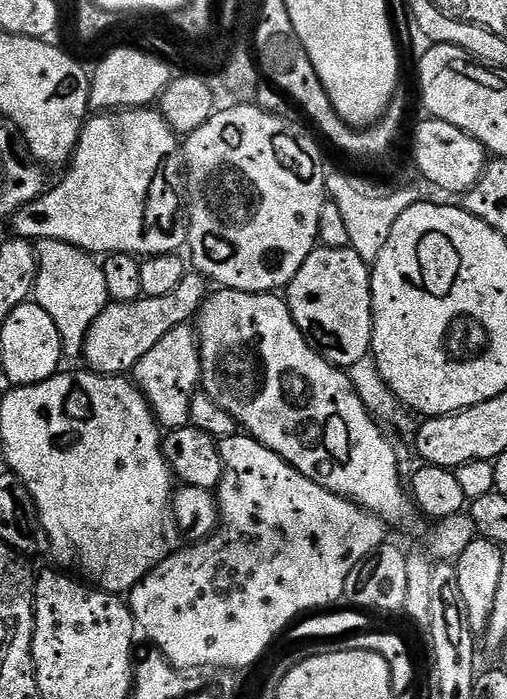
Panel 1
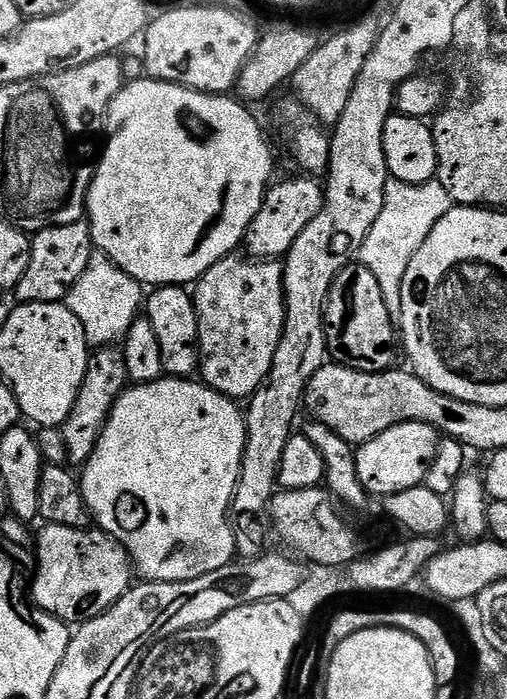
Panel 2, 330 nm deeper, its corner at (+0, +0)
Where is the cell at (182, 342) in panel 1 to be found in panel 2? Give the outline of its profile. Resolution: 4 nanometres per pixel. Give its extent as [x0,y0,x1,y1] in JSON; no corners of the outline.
[192,254,286,402]

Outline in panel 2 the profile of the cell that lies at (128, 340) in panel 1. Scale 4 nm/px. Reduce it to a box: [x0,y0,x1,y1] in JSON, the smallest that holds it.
[246,174,324,260]

